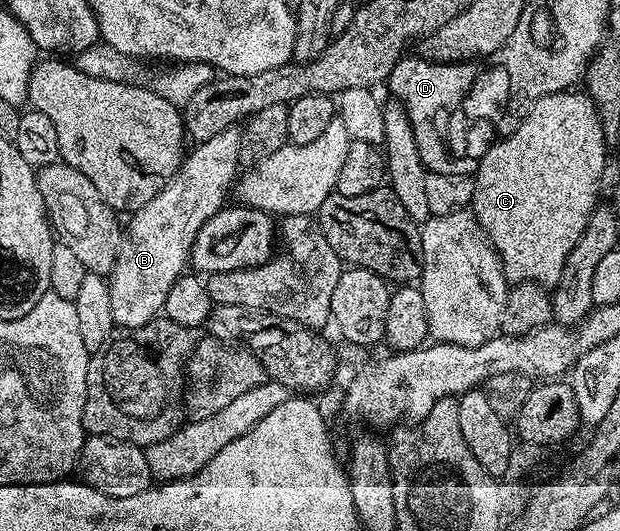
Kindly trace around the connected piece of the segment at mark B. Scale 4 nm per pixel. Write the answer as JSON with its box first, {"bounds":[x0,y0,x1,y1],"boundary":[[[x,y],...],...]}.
{"bounds":[107,126,240,329],"boundary":[[[234,126],[196,145],[181,161],[181,168],[163,190],[128,217],[117,257],[107,277],[111,318],[118,329],[138,328],[162,315],[167,294],[190,263],[189,250],[199,230],[226,207],[239,175],[237,152],[240,127]]]}

